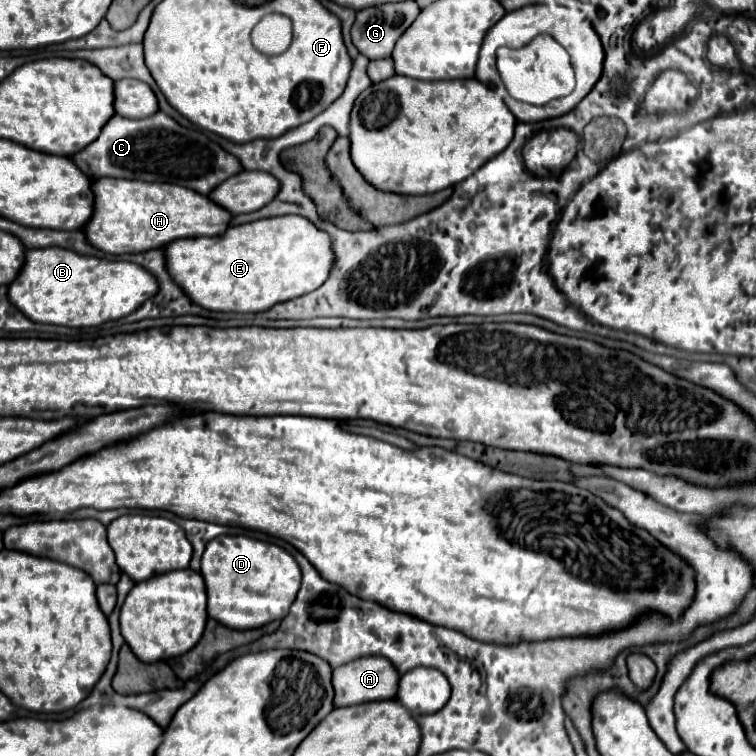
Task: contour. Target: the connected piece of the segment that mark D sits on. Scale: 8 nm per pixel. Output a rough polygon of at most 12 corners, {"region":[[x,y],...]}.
{"region":[[220,535],[202,555],[208,615],[284,619],[300,567],[282,547]]}

